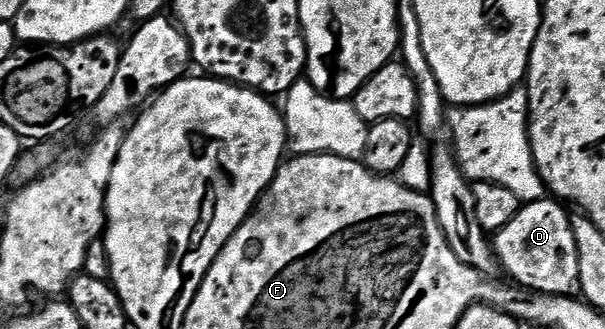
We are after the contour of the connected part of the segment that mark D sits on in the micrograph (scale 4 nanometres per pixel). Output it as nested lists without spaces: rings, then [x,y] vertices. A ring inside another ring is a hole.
[[[553,198],[522,204],[519,214],[491,240],[500,263],[509,267],[512,283],[552,296],[577,296],[581,291],[579,250],[566,205]]]

